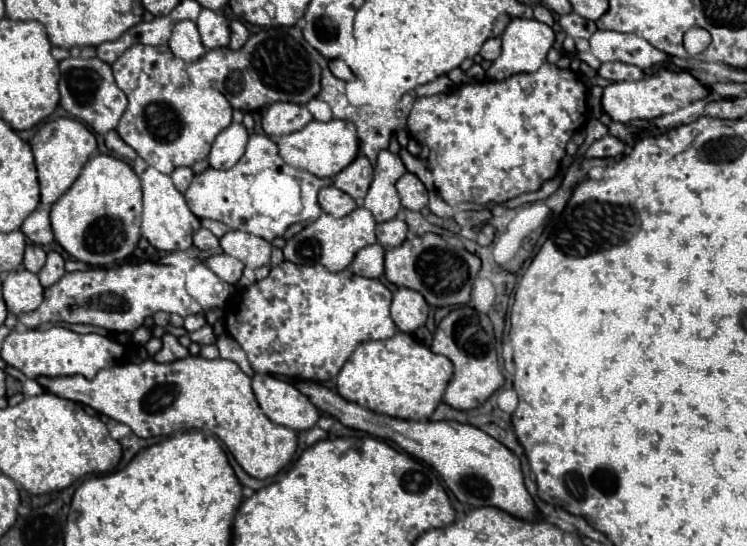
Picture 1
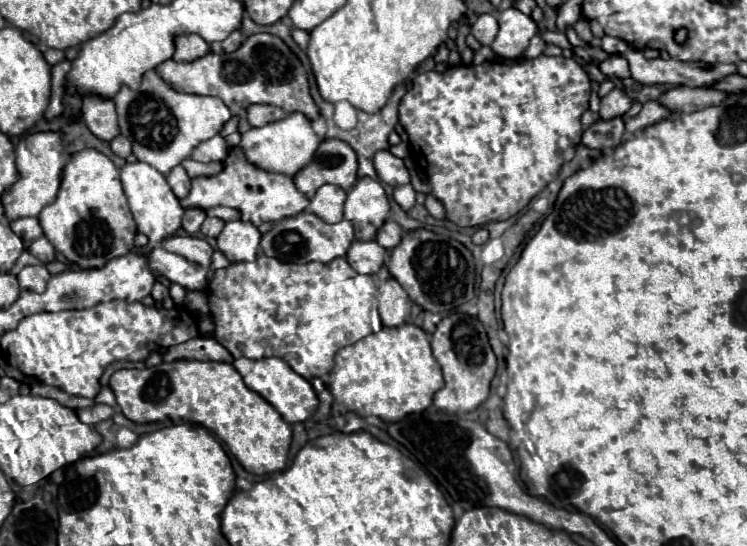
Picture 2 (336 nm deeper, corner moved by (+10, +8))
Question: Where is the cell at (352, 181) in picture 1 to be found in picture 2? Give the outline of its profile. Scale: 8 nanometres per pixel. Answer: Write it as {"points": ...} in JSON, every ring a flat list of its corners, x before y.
{"points":[[324,140,316,150,312,162,300,170,294,180,300,192,312,198,322,184,336,184,344,190,350,190,358,180,356,172,356,152,342,140]]}

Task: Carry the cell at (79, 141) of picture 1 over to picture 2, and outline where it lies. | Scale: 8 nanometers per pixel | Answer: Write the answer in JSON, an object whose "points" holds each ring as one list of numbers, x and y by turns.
{"points":[[34,132,20,140,20,144,16,146,16,166,20,180,2,198,4,212,10,220,16,220,20,216,38,216,44,206,56,200,66,158,68,154,62,146,62,136,58,132]]}

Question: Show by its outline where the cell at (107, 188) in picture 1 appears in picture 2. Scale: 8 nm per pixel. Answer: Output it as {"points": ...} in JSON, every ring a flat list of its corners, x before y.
{"points":[[94,148,70,156,70,162,64,166,58,198,38,214,38,220,52,246,80,268,100,268,112,258,134,250,136,224,122,190,120,170]]}

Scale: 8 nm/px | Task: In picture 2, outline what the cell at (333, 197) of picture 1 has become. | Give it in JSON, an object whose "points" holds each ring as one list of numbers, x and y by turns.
{"points":[[324,184,316,190,316,196,310,200,308,208,322,220,328,220,328,224,334,224,336,220,344,218,344,200,346,192,340,186]]}

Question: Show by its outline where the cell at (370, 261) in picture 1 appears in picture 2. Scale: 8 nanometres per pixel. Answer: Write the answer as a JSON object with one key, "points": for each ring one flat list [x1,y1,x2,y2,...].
{"points":[[356,240,352,242,346,260,360,274,376,274,384,264,384,256,386,256,386,248,376,244,376,240,368,240,368,242]]}

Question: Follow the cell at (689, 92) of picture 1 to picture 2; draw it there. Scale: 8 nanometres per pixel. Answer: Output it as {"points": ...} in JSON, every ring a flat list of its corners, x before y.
{"points":[[614,88,600,100,600,116,602,120,624,116,630,110,630,106,632,106,632,98,626,94,626,90]]}

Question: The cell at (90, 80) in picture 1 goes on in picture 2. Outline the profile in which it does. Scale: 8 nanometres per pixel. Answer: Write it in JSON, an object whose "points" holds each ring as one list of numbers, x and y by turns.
{"points":[[82,96,80,118,88,126,88,130,100,140,112,140,120,134,114,102,104,96]]}

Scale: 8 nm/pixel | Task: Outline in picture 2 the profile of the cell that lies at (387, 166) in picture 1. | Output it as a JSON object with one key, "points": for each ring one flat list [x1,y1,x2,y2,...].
{"points":[[364,176,348,190,344,218,352,220,356,240,374,240,378,228,388,216,390,202,378,180]]}

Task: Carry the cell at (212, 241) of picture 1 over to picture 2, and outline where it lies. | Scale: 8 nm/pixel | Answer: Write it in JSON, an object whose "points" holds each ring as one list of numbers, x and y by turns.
{"points":[[206,218,202,228,200,228,200,232,204,236,214,236,216,238,222,232,222,228,224,228,224,222,220,218]]}

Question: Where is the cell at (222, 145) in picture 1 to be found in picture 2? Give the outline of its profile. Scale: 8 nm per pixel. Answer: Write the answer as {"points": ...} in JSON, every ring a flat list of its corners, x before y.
{"points":[[218,134,218,136,198,144,192,152,192,158,198,162,214,162,214,160,222,160,226,156,226,150,228,150,226,140]]}

